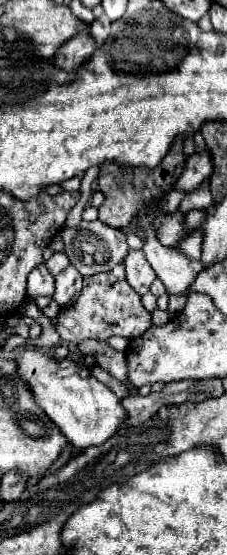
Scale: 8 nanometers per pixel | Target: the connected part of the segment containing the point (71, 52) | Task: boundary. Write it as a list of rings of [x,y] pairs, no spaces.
[[[87,30],[79,32],[77,36],[73,36],[71,40],[67,40],[55,54],[55,64],[65,68],[65,70],[73,70],[73,66],[81,66],[81,62],[85,62],[85,58],[89,58],[95,52],[95,40],[91,38],[91,34]]]

